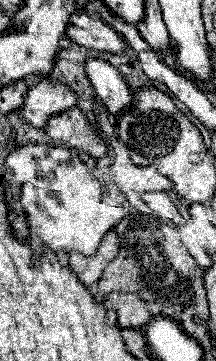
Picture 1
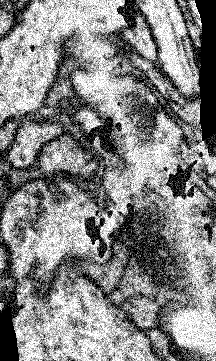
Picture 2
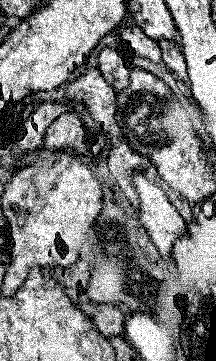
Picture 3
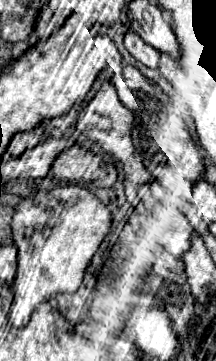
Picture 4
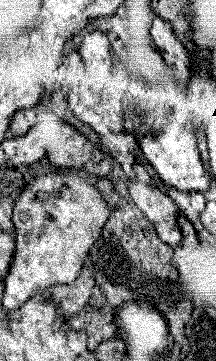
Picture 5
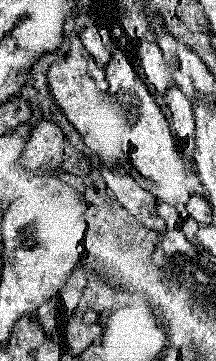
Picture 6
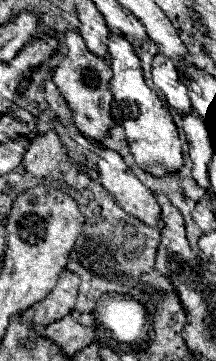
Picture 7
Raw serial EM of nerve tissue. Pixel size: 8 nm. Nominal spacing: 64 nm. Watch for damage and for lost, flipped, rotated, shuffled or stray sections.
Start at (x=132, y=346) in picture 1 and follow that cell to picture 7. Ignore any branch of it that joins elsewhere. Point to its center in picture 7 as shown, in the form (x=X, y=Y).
(x=89, y=358)

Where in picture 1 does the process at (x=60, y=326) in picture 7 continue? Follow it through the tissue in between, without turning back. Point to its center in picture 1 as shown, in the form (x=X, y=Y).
(x=132, y=313)

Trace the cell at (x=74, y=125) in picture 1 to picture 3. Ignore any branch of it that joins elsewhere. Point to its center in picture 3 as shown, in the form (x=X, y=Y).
(x=67, y=132)

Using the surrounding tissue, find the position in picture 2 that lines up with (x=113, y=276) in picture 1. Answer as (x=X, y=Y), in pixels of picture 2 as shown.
(x=131, y=278)

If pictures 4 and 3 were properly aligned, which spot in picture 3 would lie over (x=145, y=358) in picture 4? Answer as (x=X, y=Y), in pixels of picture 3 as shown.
(x=136, y=358)

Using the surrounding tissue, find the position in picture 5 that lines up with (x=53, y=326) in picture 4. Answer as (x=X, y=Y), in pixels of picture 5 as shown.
(x=53, y=308)

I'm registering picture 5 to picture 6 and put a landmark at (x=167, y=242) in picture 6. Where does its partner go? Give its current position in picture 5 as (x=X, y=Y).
(x=181, y=250)

